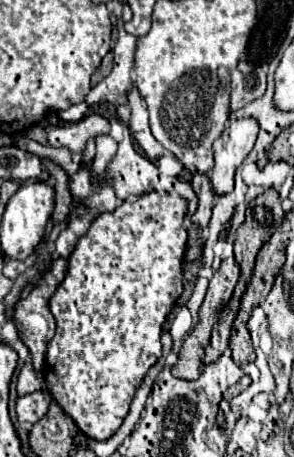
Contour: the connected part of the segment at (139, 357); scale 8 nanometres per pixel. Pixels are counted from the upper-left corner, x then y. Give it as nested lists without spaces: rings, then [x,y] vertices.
[[[157,191],[145,193],[133,203],[125,201],[109,217],[107,213],[99,215],[77,241],[69,257],[67,275],[49,301],[57,331],[47,345],[47,363],[43,367],[47,391],[89,439],[105,441],[121,427],[137,387],[161,357],[159,337],[163,323],[183,291],[183,255],[187,245],[187,231],[183,227],[185,215],[187,201],[183,197]]]

